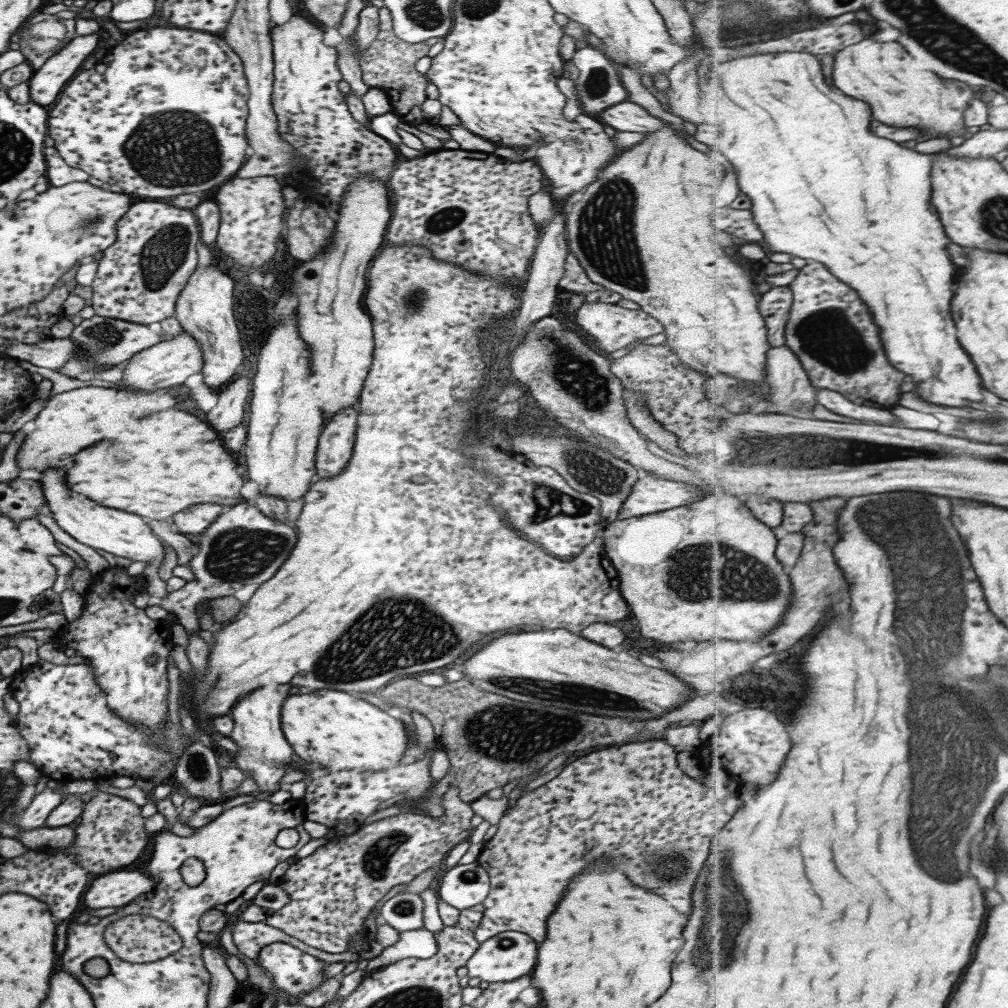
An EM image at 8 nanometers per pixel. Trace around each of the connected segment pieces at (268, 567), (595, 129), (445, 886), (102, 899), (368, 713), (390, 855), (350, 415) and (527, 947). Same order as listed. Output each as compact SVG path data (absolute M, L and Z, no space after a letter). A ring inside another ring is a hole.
M242 500L223 509L216 520L201 533L201 541L196 543L197 554L187 562L194 578L179 590L168 592L167 597L150 602L167 613L175 614L185 634L193 633L195 629L200 630L194 610L197 602L205 597L213 599L232 595L243 586L257 586L269 580L287 558L296 540L297 530L292 524L271 520L257 507Z
M581 113L575 116L572 122L581 130L581 136L577 138L575 143L555 139L541 145L536 150L534 158L536 165L551 183L549 194L556 205L566 204L564 200L568 200L570 196L575 199L589 183L593 183L597 179L599 171L613 159L619 150L611 137L603 132L603 126L593 116Z
M476 863L456 865L443 874L437 892L444 903L461 911L483 902L489 892L489 880Z
M111 872L95 877L83 894L83 904L96 908L123 907L136 896L153 890L154 882L139 872Z
M315 690L313 694L301 696L287 694L286 698L285 704L280 706L280 727L293 754L303 762L313 762L321 768L335 772L343 770L377 772L399 765L399 760L412 752L410 745L407 744L407 740L412 737L411 730L406 730L405 724L393 712L381 712L369 702L333 690Z
M449 788L441 802L444 809L442 816L412 813L392 815L367 825L362 824L346 838L333 835L308 856L296 859L276 882L289 895L289 902L279 910L268 913L264 923L306 946L329 954L347 951L352 946L349 943L357 943L354 944L354 951L359 952L363 944L359 932L365 916L375 907L375 903L393 886L407 885L424 870L438 867L453 846L470 837L473 830L470 820L474 813L467 803L459 800L457 788Z
M356 406L335 412L319 435L314 470L320 479L337 478L351 459L357 412Z
M499 932L491 939L479 943L479 947L465 963L467 978L475 977L483 982L502 983L529 975L535 966L535 942L522 932Z

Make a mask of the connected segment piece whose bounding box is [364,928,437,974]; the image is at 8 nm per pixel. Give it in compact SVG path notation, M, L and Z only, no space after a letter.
M417 928L417 930L399 932L395 944L367 960L364 970L368 974L402 958L431 958L435 952L437 952L437 944L434 934L429 930Z

